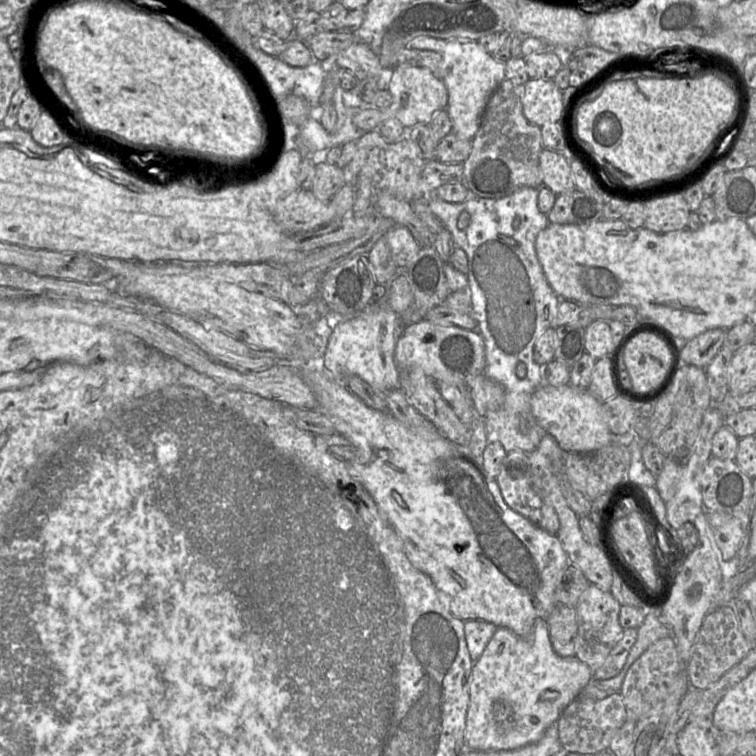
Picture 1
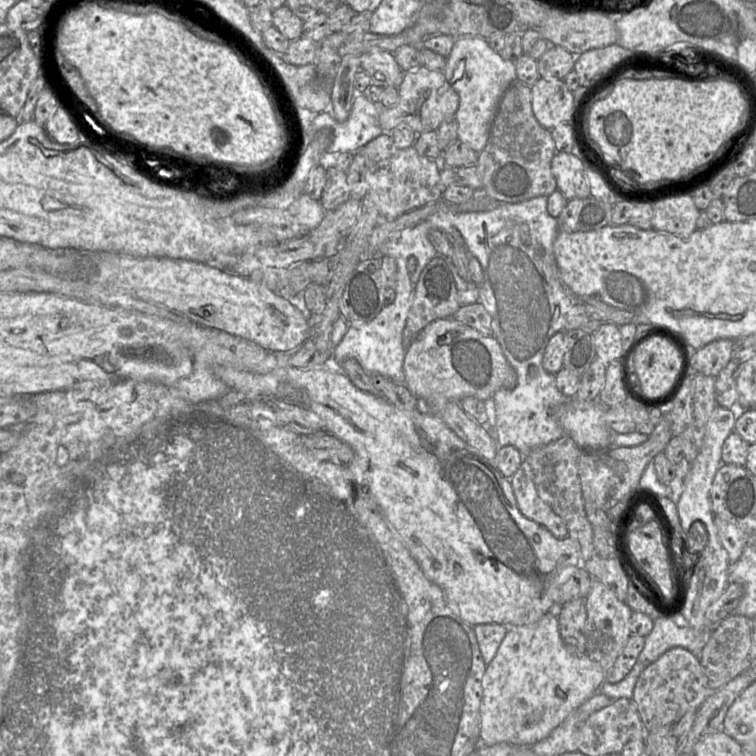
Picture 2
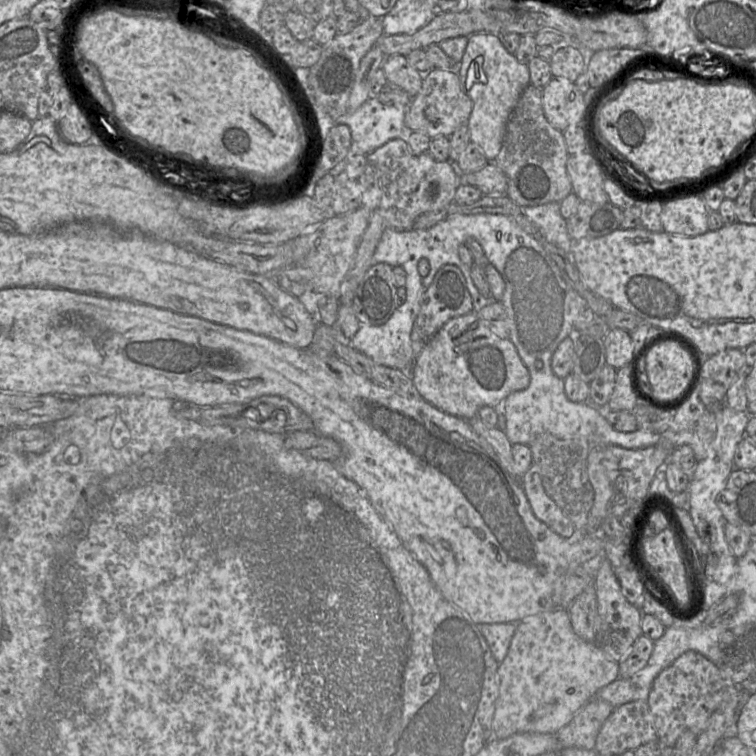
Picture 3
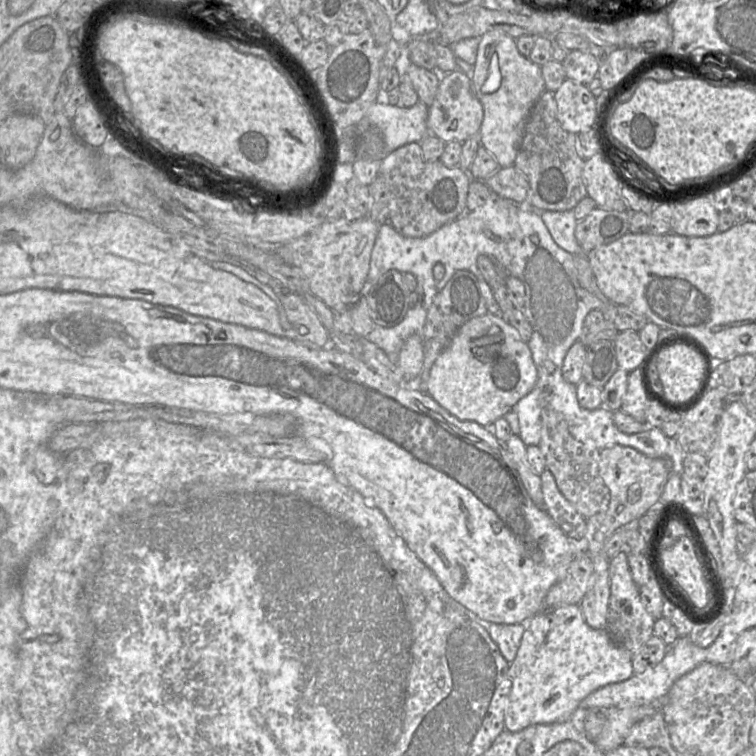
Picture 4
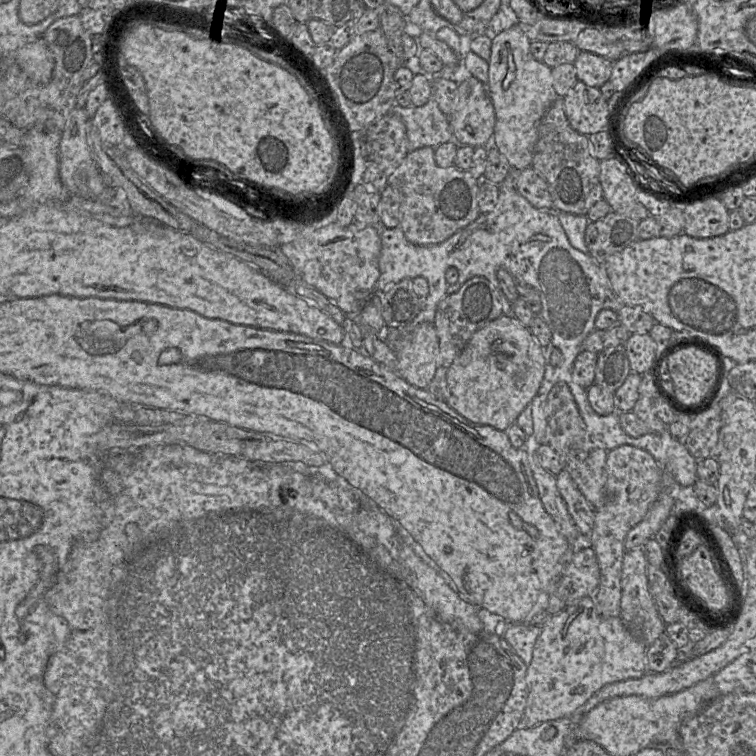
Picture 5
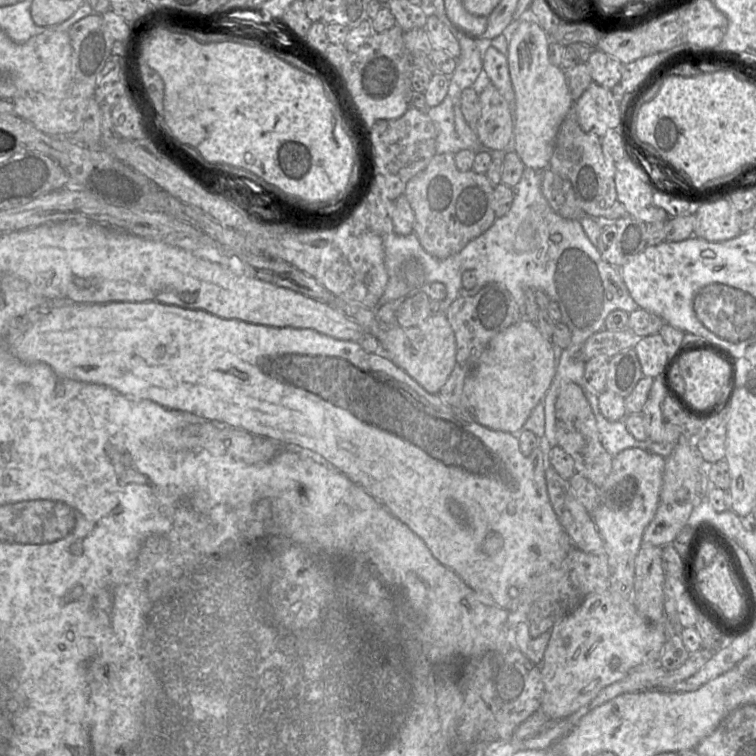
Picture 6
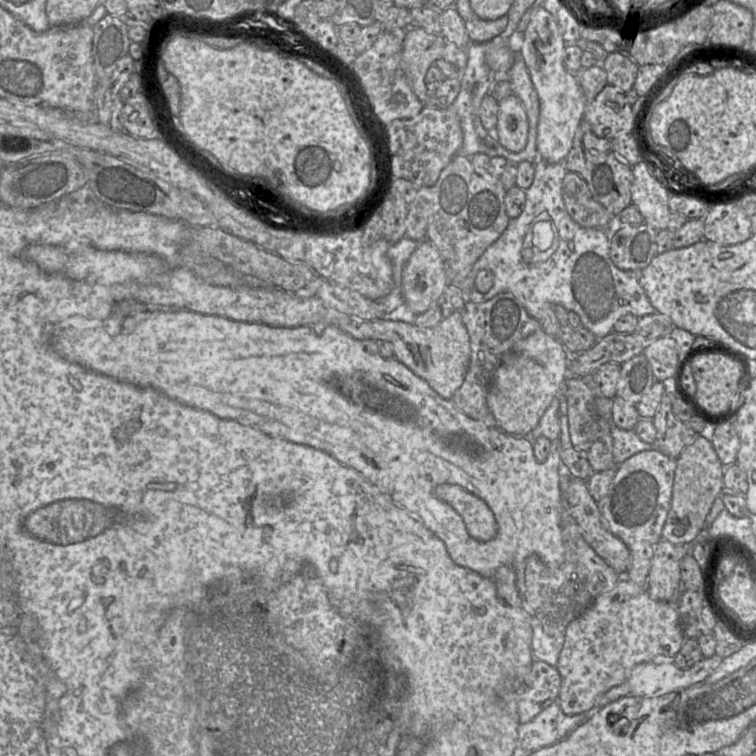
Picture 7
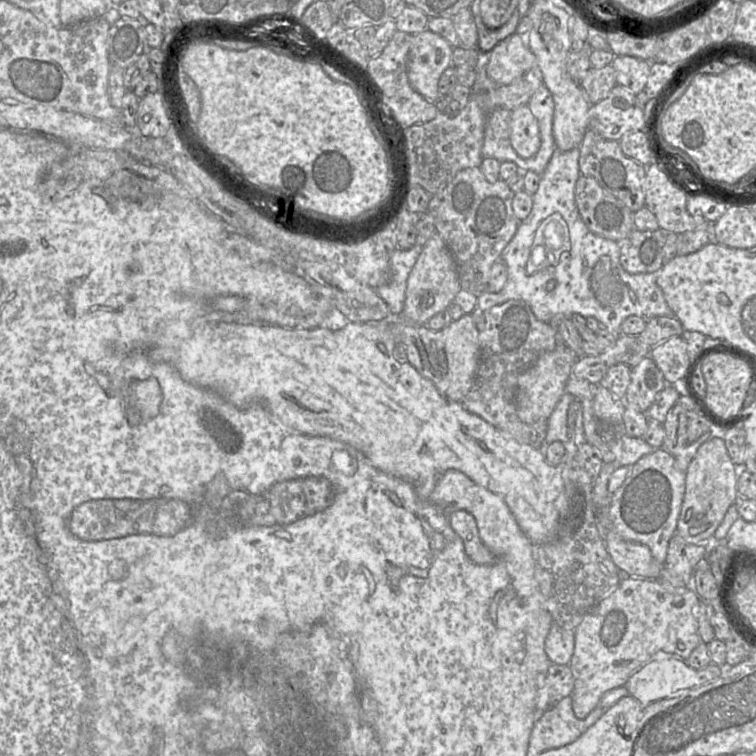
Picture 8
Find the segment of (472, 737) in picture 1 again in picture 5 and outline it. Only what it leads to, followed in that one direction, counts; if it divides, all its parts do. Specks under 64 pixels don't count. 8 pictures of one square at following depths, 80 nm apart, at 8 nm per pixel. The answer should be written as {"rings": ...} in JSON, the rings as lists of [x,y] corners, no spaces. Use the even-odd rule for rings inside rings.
{"rings":[[[591,596],[573,602],[542,625],[528,664],[527,704],[518,729],[571,716],[604,685],[649,673],[647,648],[633,637],[619,616],[600,615]]]}

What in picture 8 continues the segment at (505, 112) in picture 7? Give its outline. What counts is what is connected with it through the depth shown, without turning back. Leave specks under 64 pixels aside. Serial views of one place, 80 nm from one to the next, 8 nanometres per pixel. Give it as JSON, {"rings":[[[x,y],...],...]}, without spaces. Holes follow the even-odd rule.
{"rings":[[[527,105],[510,110],[509,140],[514,151],[524,158],[532,157],[539,147],[538,122]]]}

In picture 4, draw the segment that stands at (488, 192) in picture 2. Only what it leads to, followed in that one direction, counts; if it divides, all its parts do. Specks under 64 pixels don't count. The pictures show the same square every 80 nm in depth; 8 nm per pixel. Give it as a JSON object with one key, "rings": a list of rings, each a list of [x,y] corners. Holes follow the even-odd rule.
{"rings":[[[545,90],[533,106],[520,142],[513,167],[527,178],[526,201],[541,210],[570,211],[585,197],[583,179],[585,160],[576,149],[577,134],[564,130],[557,119],[557,104],[553,92]]]}

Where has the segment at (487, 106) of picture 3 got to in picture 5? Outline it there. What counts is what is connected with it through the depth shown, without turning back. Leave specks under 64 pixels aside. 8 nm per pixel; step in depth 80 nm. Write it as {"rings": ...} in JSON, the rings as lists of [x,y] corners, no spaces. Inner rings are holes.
{"rings":[[[511,27],[492,39],[489,58],[486,87],[496,116],[492,146],[505,156],[513,170],[531,166],[539,123],[558,98],[552,68],[533,57],[530,44],[531,40],[519,27]]]}

